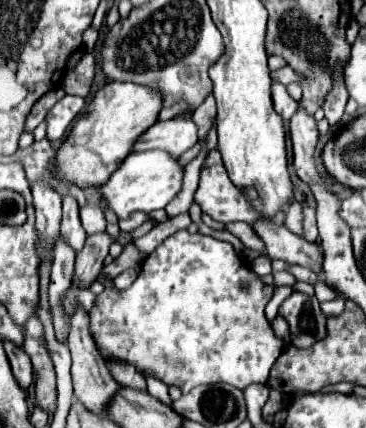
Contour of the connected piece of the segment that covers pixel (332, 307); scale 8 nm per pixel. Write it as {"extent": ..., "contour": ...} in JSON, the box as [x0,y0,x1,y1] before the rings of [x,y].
{"extent":[321,288,345,316],"contour":[[[333,288],[333,292],[337,294],[337,298],[335,298],[335,300],[331,300],[331,302],[325,302],[325,304],[321,304],[321,308],[323,308],[323,312],[325,312],[327,316],[331,316],[331,314],[337,314],[339,310],[343,310],[343,304],[345,304],[345,294],[341,294],[337,288]]]}

